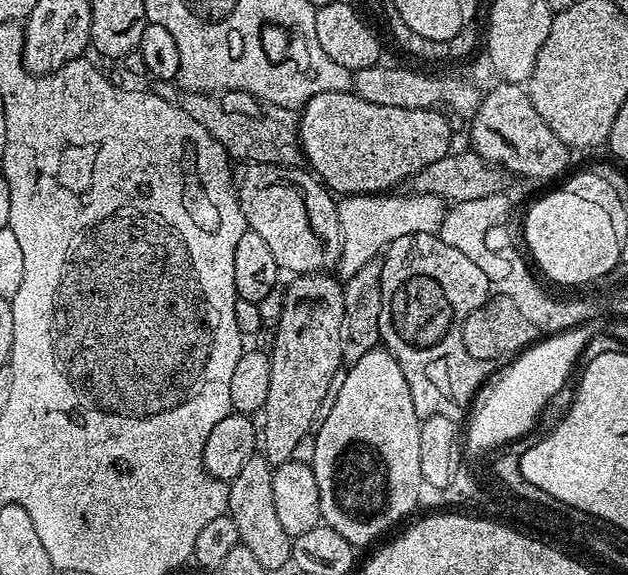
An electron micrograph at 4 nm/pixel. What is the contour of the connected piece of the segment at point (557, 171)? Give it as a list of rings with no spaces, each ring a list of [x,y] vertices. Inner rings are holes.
[[[504,81],[496,84],[481,97],[480,105],[471,119],[470,138],[474,150],[492,163],[500,164],[513,177],[525,176],[528,180],[563,177],[569,171],[570,150],[560,141],[558,134],[554,134],[554,130],[542,122],[542,114],[534,110],[527,87]]]

